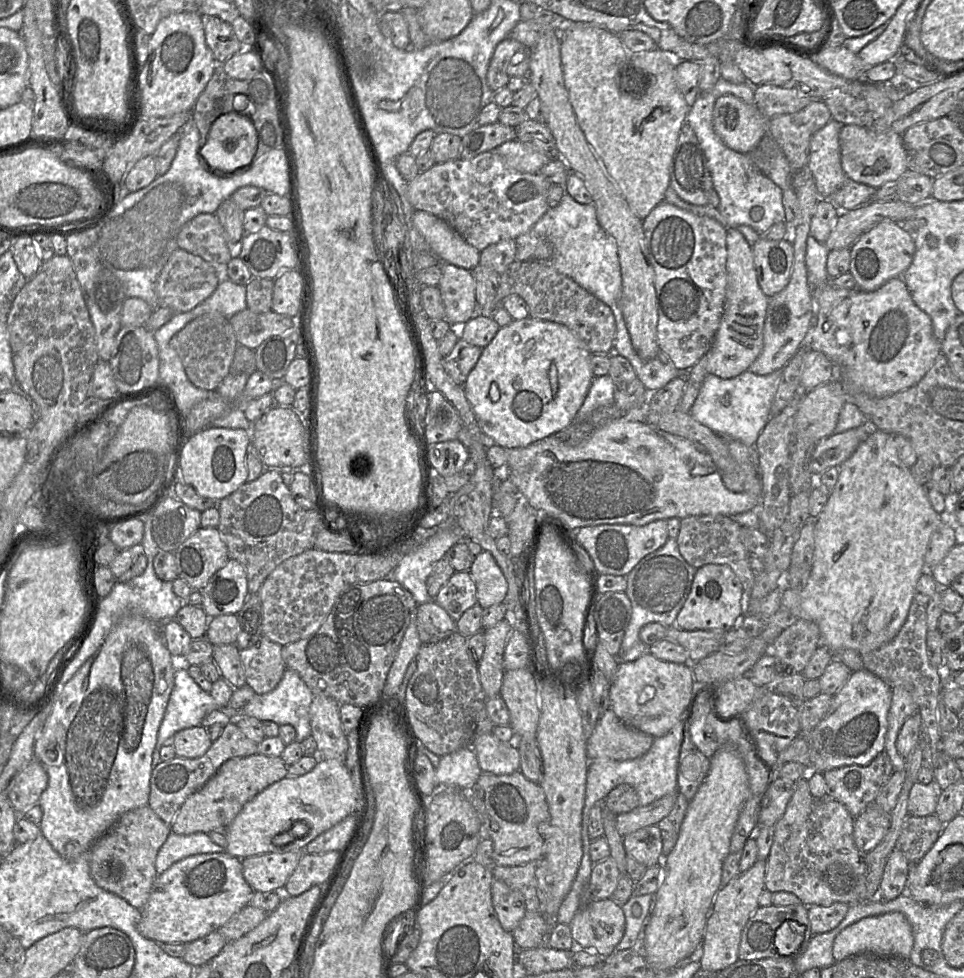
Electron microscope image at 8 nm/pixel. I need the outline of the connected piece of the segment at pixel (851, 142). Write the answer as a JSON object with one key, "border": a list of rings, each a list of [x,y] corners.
{"border":[[[847,124],[840,131],[841,166],[845,175],[858,183],[876,189],[898,183],[909,170],[902,135],[895,132],[877,132],[866,127]]]}

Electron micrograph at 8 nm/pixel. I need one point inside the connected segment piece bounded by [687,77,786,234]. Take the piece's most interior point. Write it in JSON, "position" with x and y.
{"position":[740,184]}

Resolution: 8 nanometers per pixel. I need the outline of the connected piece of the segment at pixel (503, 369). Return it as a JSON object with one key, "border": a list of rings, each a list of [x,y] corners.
{"border":[[[528,316],[500,327],[491,342],[482,349],[481,356],[462,385],[481,431],[503,448],[519,448],[569,427],[575,421],[595,377],[590,365],[591,355],[586,345],[560,323]]]}

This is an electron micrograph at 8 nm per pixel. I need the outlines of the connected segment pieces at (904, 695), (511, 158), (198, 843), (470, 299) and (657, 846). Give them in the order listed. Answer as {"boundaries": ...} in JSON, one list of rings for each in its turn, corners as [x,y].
{"boundaries":[[[[902,687],[892,688],[891,705],[888,712],[888,731],[885,739],[885,751],[892,763],[894,772],[905,770],[906,760],[899,754],[896,742],[905,721],[917,712],[912,695]]],[[[519,140],[505,142],[487,152],[497,153],[511,169],[521,173],[538,173],[551,158]]],[[[171,832],[157,853],[155,869],[159,875],[186,857],[221,852],[225,852],[225,848],[214,843],[206,833],[180,835]]],[[[441,262],[438,283],[445,318],[450,324],[465,324],[476,312],[475,280],[472,272],[455,265]]],[[[657,825],[646,826],[624,836],[623,845],[627,856],[647,868],[663,861],[662,837]]]]}

